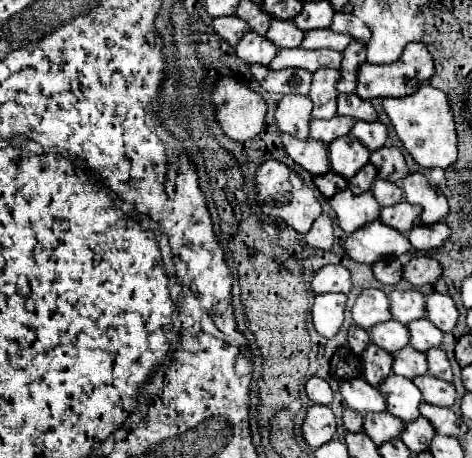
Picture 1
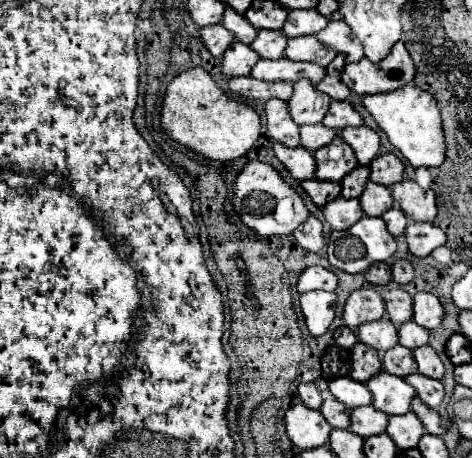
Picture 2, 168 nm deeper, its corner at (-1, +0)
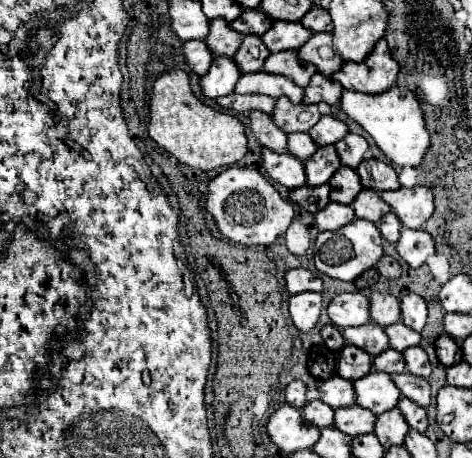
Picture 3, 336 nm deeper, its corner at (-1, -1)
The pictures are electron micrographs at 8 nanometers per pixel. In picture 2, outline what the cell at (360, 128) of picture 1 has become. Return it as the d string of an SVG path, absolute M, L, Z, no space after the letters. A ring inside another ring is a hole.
M368 126L342 128L342 140L354 148L358 164L368 166L380 152L380 136Z

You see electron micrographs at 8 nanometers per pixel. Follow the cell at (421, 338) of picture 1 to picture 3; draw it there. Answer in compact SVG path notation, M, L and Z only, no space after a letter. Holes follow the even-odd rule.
M394 323L394 325L384 327L384 333L388 335L388 347L394 351L404 351L404 349L420 343L420 333L416 333L414 329L410 329L402 323Z

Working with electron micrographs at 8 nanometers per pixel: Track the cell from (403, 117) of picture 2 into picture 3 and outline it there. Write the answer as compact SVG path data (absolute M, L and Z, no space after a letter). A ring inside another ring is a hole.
M390 87L384 93L378 95L366 95L358 91L344 91L340 99L340 109L354 119L378 145L378 149L396 165L400 167L416 167L420 165L428 145L430 145L430 135L424 127L424 117L420 111L420 103L416 95L410 89L400 89L400 87Z

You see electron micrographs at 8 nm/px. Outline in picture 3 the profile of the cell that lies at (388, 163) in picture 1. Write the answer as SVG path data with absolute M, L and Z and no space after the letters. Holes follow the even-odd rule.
M366 159L356 169L362 187L374 189L374 191L394 191L400 187L398 175L392 169L392 165L378 161L378 159Z

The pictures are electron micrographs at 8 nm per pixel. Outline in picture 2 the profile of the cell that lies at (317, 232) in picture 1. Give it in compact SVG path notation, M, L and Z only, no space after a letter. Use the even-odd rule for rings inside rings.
M310 216L306 220L306 224L302 224L302 228L296 228L294 238L308 252L318 252L326 246L326 238L324 238L324 232L322 232L322 222L316 216Z

